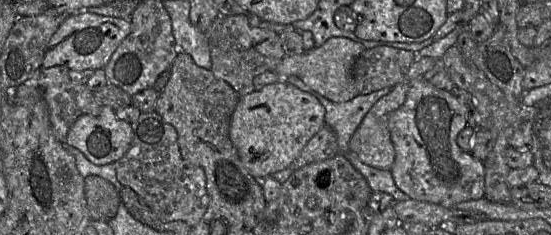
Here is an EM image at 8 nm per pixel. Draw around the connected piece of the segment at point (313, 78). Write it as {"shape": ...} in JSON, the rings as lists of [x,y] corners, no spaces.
{"shape":[[[332,37],[320,47],[300,55],[286,56],[275,72],[281,79],[289,76],[299,77],[306,85],[332,102],[347,102],[359,95],[353,80],[352,68],[364,50],[365,47],[362,44],[353,40],[345,37]]]}

